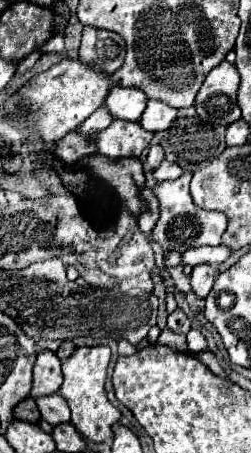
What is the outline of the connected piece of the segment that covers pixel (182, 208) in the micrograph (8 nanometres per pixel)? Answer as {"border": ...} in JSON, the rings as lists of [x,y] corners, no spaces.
{"border":[[[186,171],[180,179],[162,181],[154,187],[154,193],[160,201],[160,219],[152,231],[152,237],[162,245],[164,251],[188,251],[204,245],[220,245],[222,235],[226,231],[226,215],[218,211],[206,211],[194,205],[190,199],[190,171]]]}

